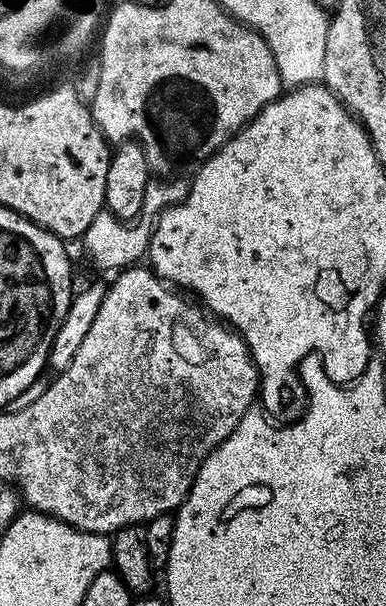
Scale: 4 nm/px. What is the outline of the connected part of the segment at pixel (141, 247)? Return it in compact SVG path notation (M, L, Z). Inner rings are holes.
M178 175L173 179L151 180L144 195L144 207L140 207L140 215L132 221L121 221L109 211L98 213L84 234L87 255L102 269L121 271L137 266L141 262L138 260L147 256L150 234L154 231L158 216L170 205L178 205L188 195L190 181L184 178L185 176Z

